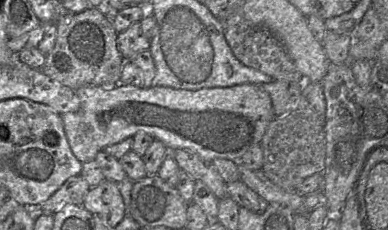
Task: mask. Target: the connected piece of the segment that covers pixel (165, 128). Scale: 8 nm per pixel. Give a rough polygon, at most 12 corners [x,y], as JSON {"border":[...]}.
{"border":[[260,84],[85,86],[61,115],[82,163],[139,132],[238,162],[275,119]]}

